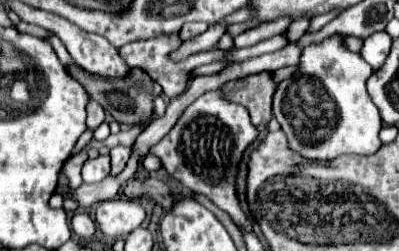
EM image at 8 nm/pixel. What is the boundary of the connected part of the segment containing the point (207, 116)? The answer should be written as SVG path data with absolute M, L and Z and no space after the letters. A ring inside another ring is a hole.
M216 89L200 95L182 113L172 131L150 149L150 153L156 155L162 161L164 169L184 187L188 187L196 195L208 197L214 205L226 211L236 225L252 231L252 221L244 215L244 211L238 205L234 181L242 153L252 141L256 141L256 137L258 129L250 123L246 107L230 103L222 97L220 89Z

